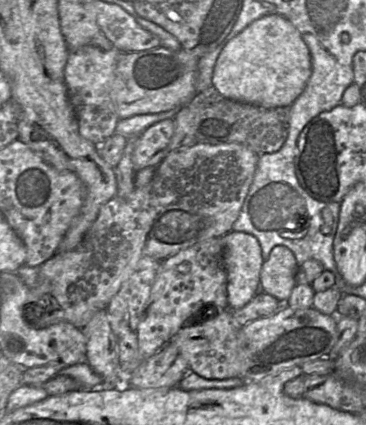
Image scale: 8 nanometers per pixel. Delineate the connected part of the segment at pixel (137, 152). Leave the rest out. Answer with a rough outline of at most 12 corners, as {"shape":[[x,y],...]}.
{"shape":[[174,118],[144,130],[132,153],[134,171],[156,167],[171,152]]}

